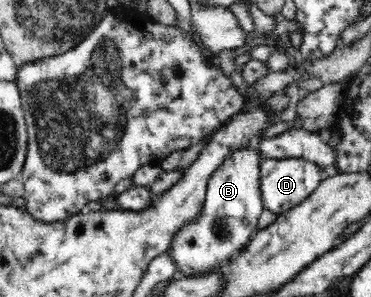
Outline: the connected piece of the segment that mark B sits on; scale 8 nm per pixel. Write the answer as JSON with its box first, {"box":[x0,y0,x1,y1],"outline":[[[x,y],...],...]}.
{"box":[167,144,264,277],"outline":[[[245,144],[232,149],[212,173],[207,185],[205,203],[203,203],[203,209],[199,211],[199,217],[195,218],[194,222],[189,223],[187,227],[183,227],[175,235],[171,247],[167,249],[167,253],[173,260],[177,270],[180,270],[184,276],[191,277],[215,271],[218,265],[221,266],[223,263],[231,261],[232,256],[235,256],[249,243],[252,237],[251,233],[257,231],[257,221],[264,208],[259,189],[262,160],[262,151],[259,150],[259,147],[255,149],[250,144]]]}

